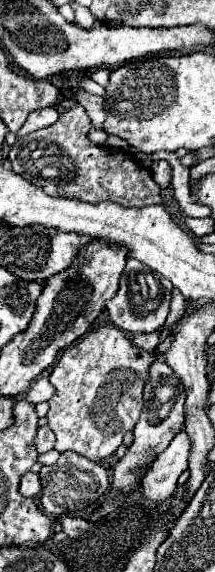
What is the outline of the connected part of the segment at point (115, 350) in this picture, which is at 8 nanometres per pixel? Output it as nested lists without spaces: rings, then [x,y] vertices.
[[[116,326],[96,328],[96,330],[80,336],[70,348],[66,348],[50,374],[50,382],[56,386],[56,396],[48,402],[50,410],[48,410],[46,418],[48,418],[48,426],[56,434],[54,448],[58,452],[70,450],[70,452],[82,454],[94,462],[100,462],[106,456],[114,454],[118,450],[118,446],[122,444],[124,432],[134,430],[134,426],[138,422],[138,416],[142,412],[144,382],[148,378],[148,370],[154,360],[156,360],[154,352],[136,350],[136,346],[132,346],[130,338]]]

